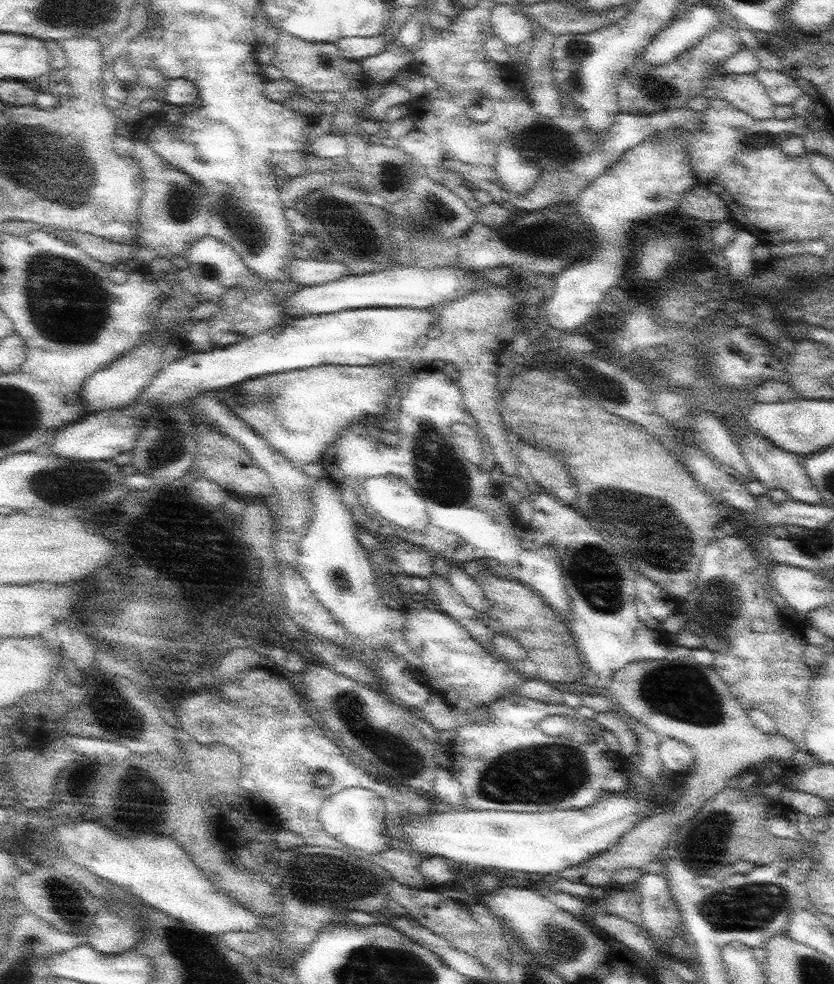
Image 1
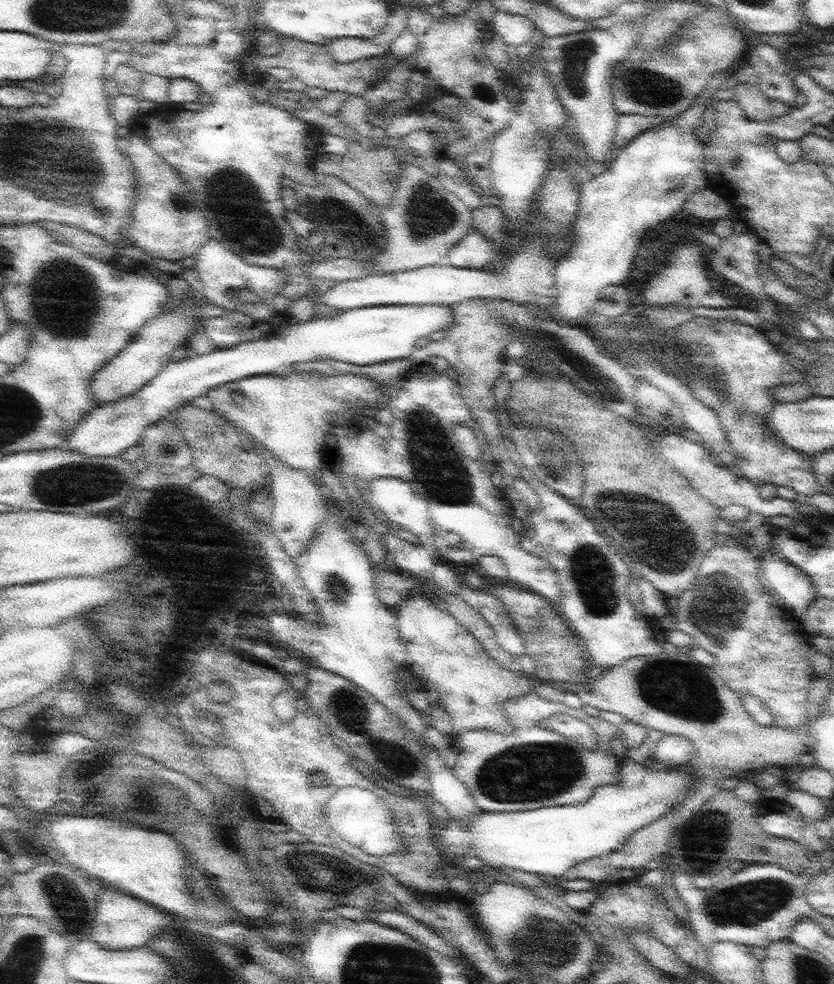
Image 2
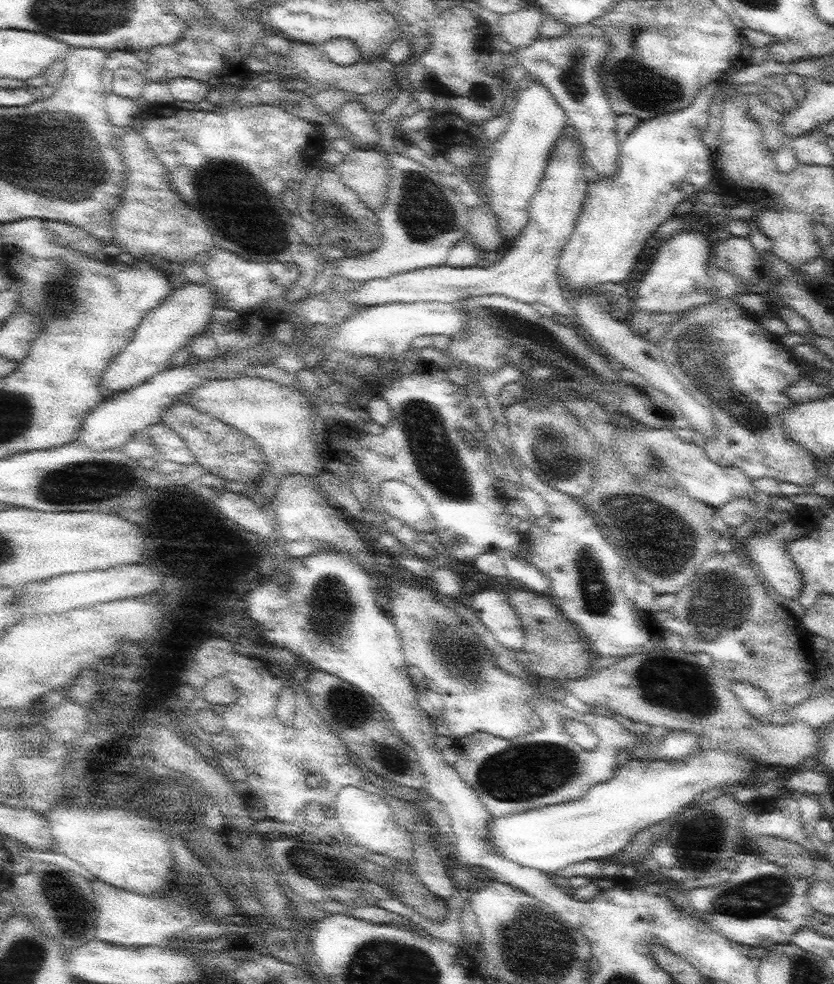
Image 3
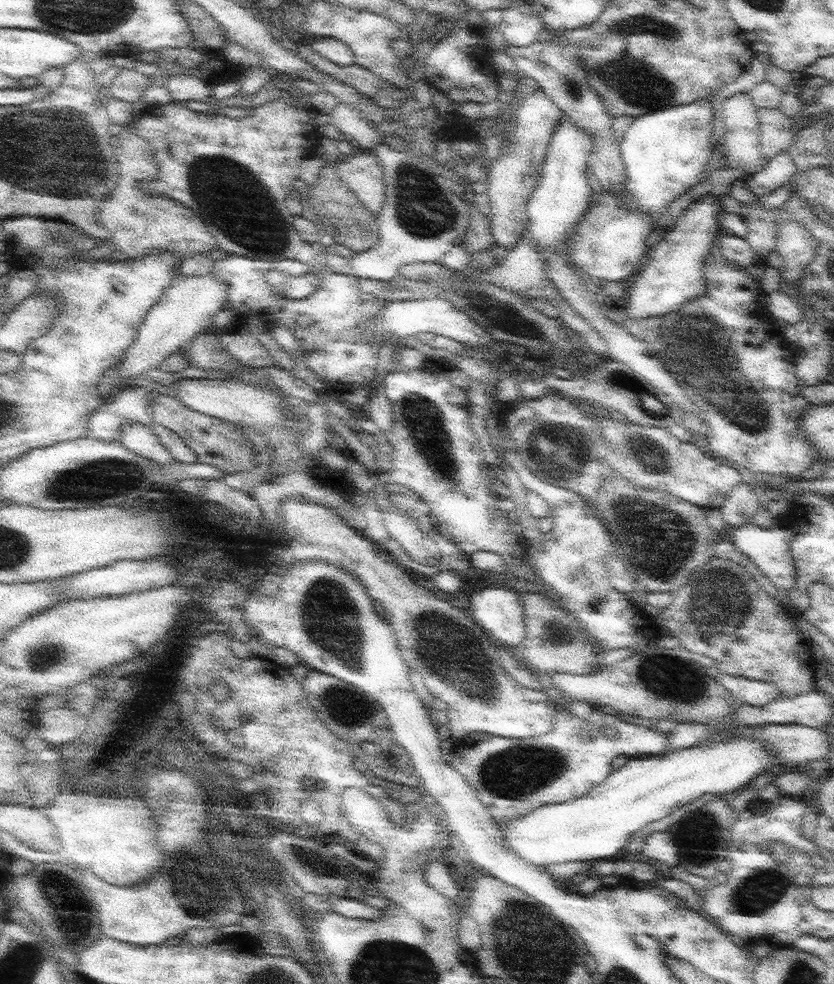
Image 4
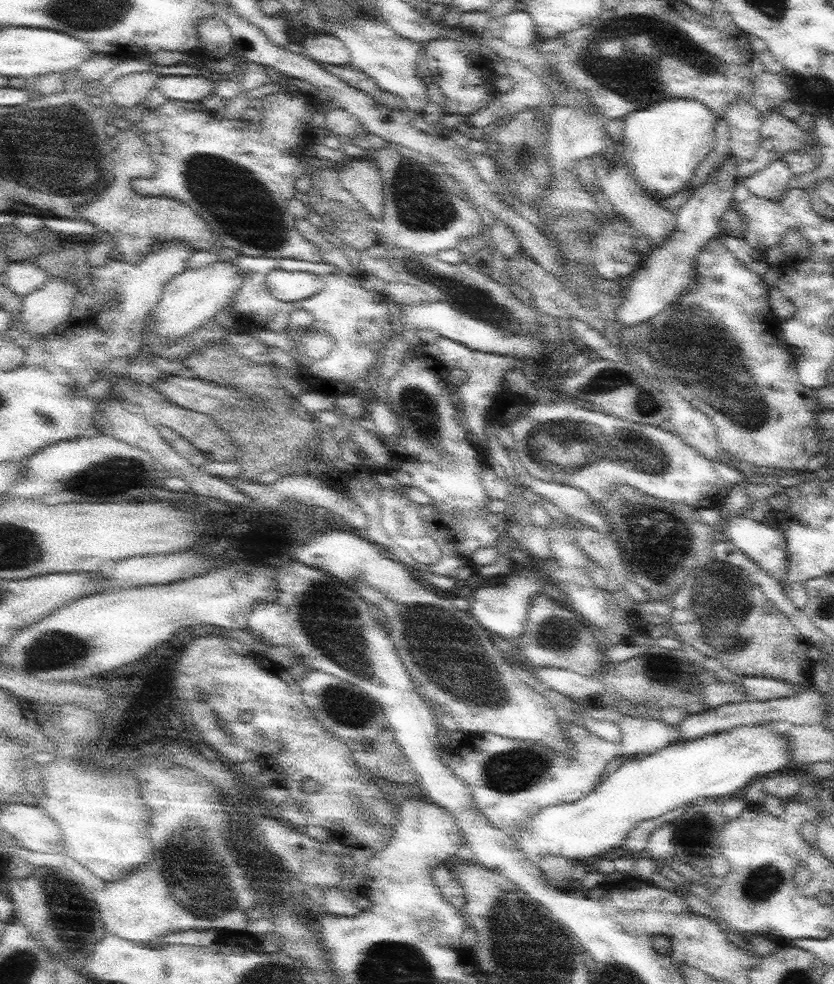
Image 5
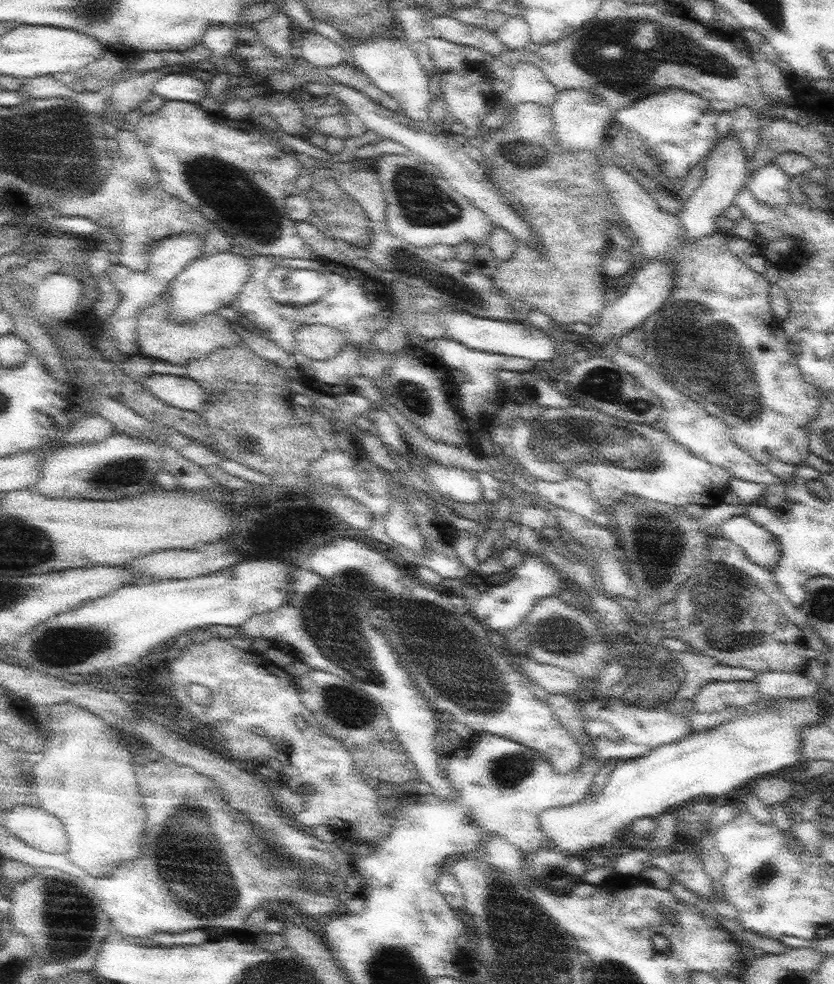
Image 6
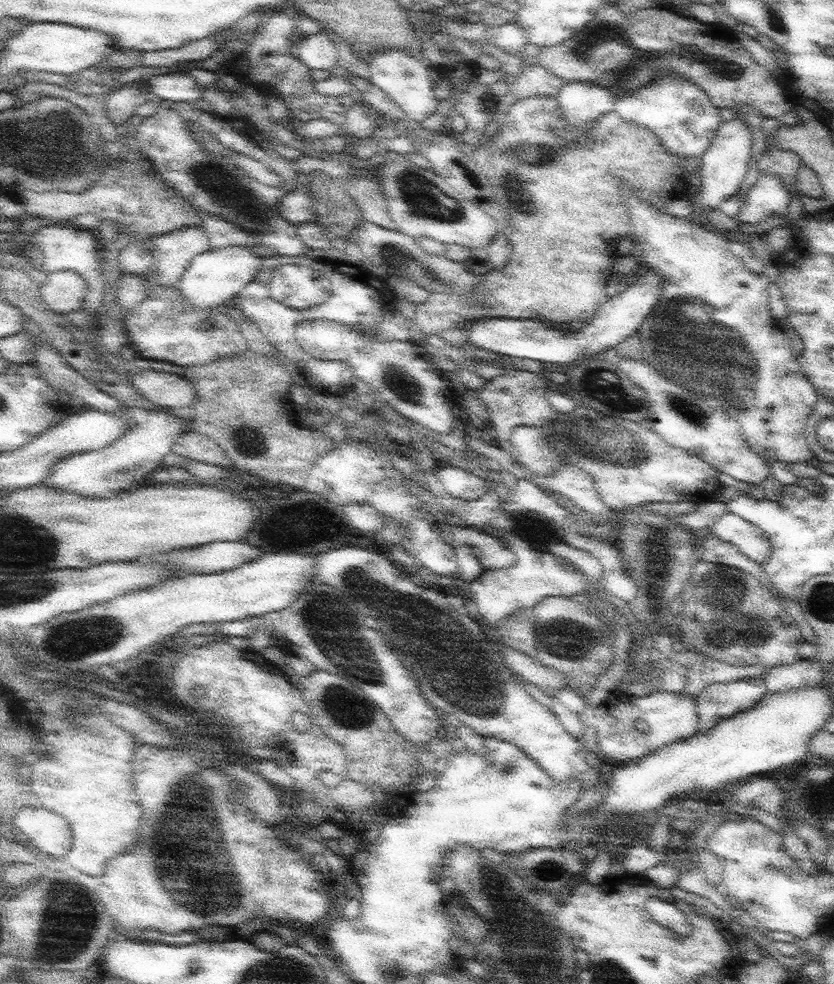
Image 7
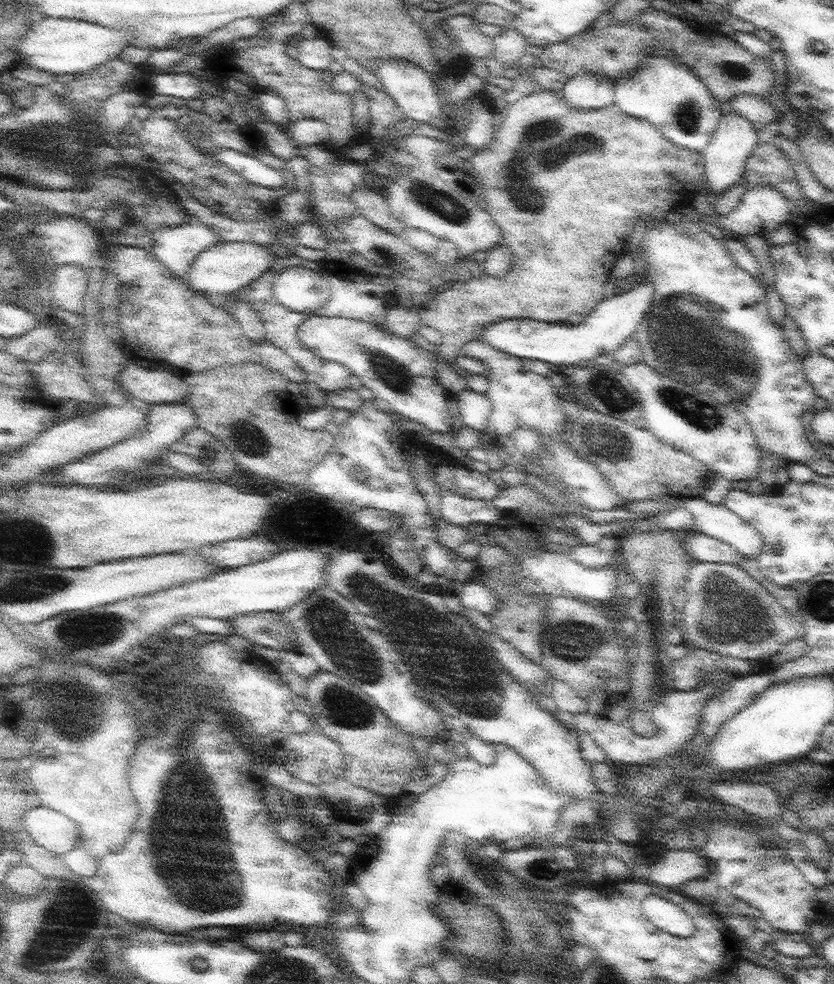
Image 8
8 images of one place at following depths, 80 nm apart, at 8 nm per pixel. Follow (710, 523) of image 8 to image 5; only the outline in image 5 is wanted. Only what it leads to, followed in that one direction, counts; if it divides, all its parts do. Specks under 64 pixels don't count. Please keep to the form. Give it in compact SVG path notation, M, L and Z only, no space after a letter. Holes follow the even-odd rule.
M734 518L725 523L724 537L757 562L770 576L784 582L788 576L788 551L785 534L752 518Z

